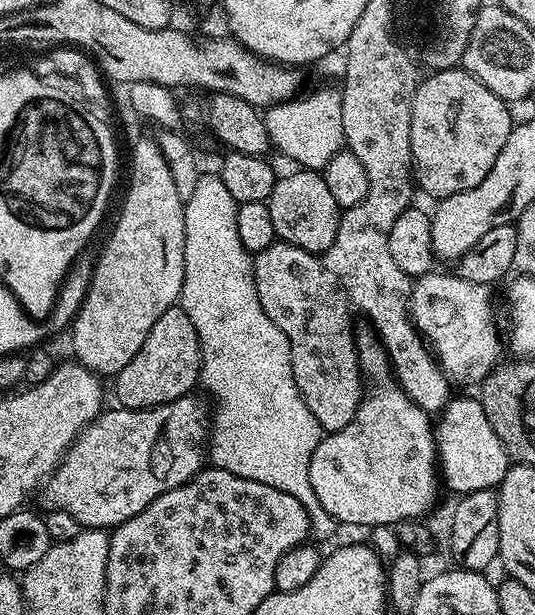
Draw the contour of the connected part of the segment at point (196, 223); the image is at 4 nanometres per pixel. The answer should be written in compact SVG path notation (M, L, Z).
M217 174L200 175L197 190L193 190L193 198L186 200L183 205L185 278L183 279L183 289L179 295L178 303L185 310L185 314L189 314L189 318L197 330L197 338L199 339L199 384L215 399L215 412L213 408L209 416L209 460L214 467L229 470L229 474L237 474L241 478L249 478L253 482L265 482L265 486L273 486L277 490L285 490L285 494L293 494L293 498L297 498L297 502L301 502L301 506L305 506L307 516L311 519L310 535L316 536L316 538L314 537L316 541L327 540L334 534L335 528L337 529L337 522L328 514L325 506L321 506L321 502L317 502L317 494L313 494L313 486L309 482L309 474L307 473L307 467L313 458L313 450L317 450L317 446L323 440L325 433L323 427L317 422L317 418L313 418L309 406L305 406L305 398L301 398L301 390L297 390L297 382L293 378L293 370L291 369L289 338L285 338L285 334L281 334L281 330L277 330L277 326L273 326L269 314L265 314L265 310L261 310L261 302L257 298L257 286L255 285L253 256L252 253L245 250L245 246L241 246L241 237L237 234L238 209L239 205L236 204L233 194L229 194L229 190L225 190L225 182L221 182L221 178Z

